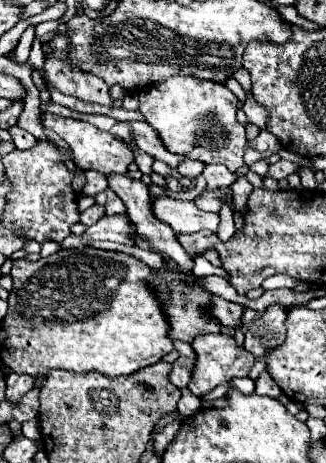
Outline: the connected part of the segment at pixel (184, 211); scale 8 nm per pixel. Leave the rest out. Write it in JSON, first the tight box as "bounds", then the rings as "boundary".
{"bounds":[153,197,219,233],"boundary":[[[163,197],[153,201],[153,213],[157,219],[169,223],[177,233],[197,233],[203,229],[217,233],[219,229],[219,213],[201,211],[195,201]]]}

